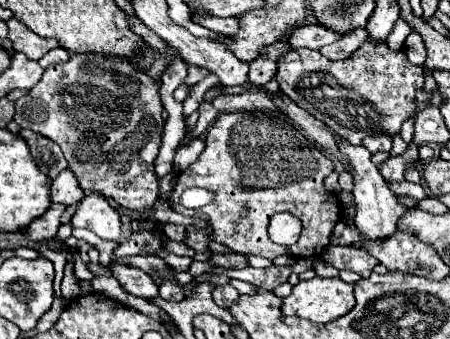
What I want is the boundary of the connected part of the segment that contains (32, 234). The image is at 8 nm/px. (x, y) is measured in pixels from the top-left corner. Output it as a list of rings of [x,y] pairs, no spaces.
[[[49,208],[43,216],[39,216],[37,220],[33,220],[29,224],[29,228],[25,230],[25,238],[29,242],[41,242],[41,240],[51,240],[57,234],[57,228],[61,226],[61,214],[65,212],[65,208]]]

